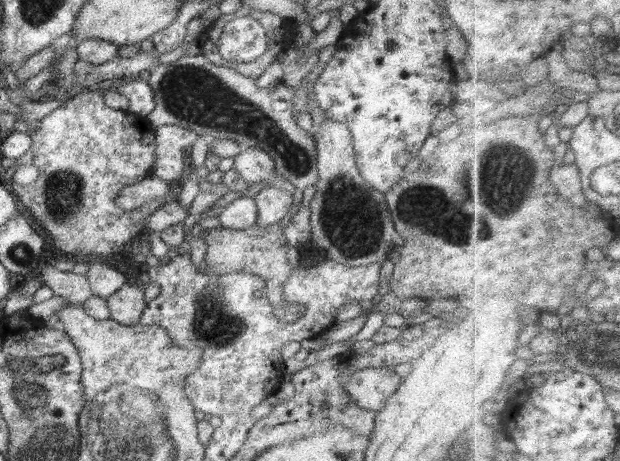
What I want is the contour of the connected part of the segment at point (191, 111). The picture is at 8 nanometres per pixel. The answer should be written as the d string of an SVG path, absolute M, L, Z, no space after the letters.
M183 55L171 64L161 63L151 71L148 83L153 88L156 103L155 109L145 117L151 126L178 125L208 139L229 139L245 147L261 149L273 157L276 173L297 189L315 185L318 178L317 146L314 137L295 123L292 114L294 90L291 86L259 87L252 78L217 66L203 55Z

